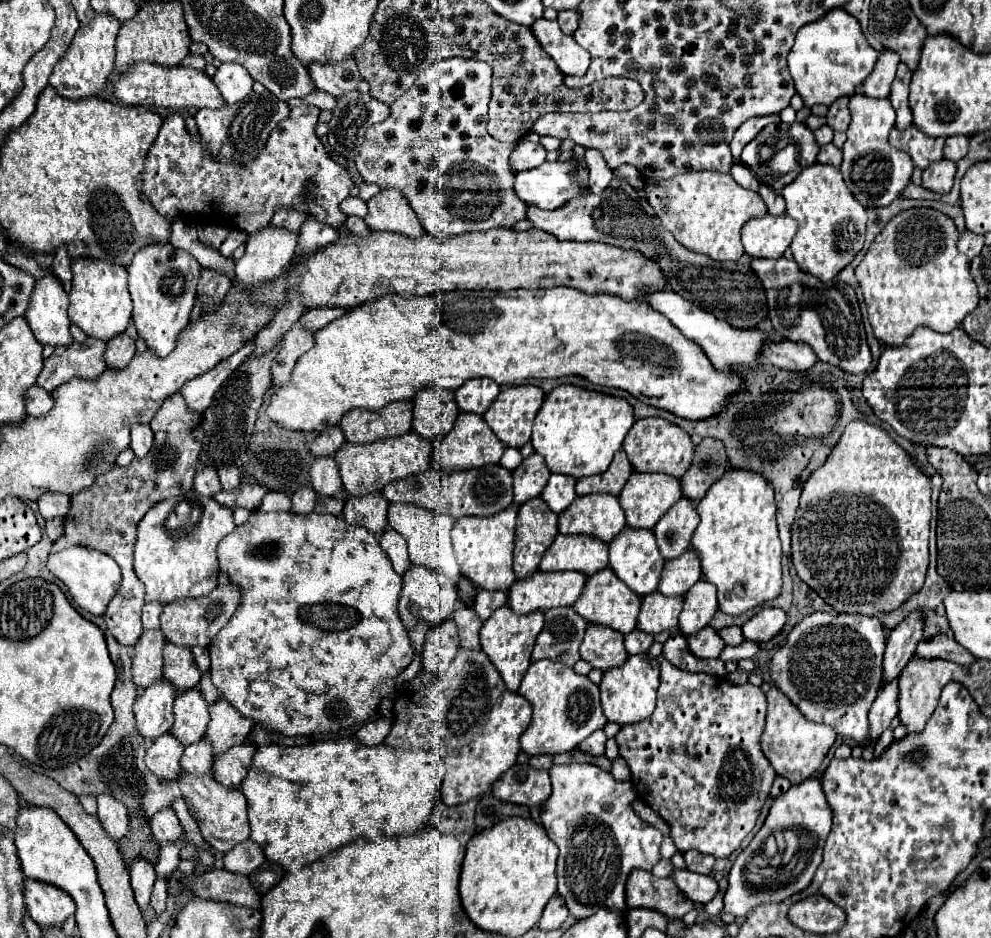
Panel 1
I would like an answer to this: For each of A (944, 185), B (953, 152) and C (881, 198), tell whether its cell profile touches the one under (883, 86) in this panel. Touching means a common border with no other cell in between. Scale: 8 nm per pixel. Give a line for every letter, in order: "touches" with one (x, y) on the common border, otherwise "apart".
A: apart
B: apart
C: touches (872, 96)

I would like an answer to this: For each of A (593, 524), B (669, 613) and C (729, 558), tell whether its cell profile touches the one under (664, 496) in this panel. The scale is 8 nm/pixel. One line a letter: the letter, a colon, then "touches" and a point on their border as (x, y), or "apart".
A: touches (623, 510)
B: apart
C: apart

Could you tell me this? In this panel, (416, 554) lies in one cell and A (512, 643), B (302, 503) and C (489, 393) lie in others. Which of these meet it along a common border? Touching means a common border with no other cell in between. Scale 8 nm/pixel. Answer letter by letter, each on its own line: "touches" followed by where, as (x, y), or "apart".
A: apart
B: apart
C: apart

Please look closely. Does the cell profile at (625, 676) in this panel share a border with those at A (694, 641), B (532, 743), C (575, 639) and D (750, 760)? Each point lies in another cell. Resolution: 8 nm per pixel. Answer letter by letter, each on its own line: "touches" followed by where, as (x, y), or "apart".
A: apart
B: touches (600, 704)
C: apart
D: touches (655, 704)

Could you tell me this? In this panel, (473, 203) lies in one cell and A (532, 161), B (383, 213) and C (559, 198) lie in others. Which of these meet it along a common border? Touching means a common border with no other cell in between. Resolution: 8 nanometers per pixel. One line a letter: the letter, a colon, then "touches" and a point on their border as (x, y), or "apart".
A: touches (509, 159)
B: touches (409, 204)
C: touches (515, 191)

